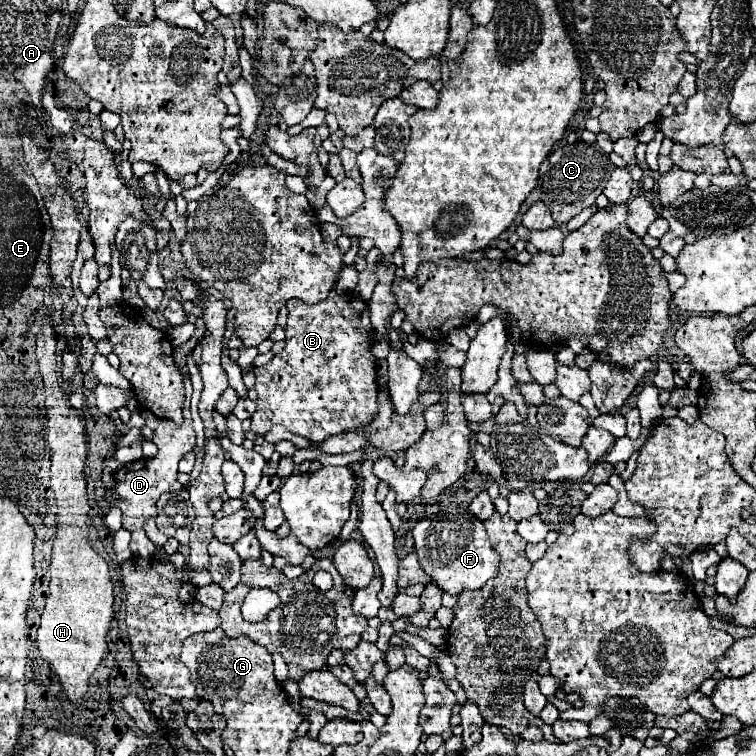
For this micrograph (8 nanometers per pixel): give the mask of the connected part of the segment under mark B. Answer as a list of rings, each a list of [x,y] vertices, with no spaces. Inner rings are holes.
[[[335,290],[329,292],[329,296],[323,300],[323,302],[317,302],[317,304],[303,304],[301,300],[289,300],[287,302],[287,308],[289,308],[289,316],[287,316],[287,338],[285,338],[285,348],[275,354],[275,358],[271,362],[267,362],[265,366],[259,366],[255,368],[255,376],[257,376],[257,382],[255,382],[255,390],[259,394],[259,400],[257,400],[257,410],[255,414],[251,416],[251,432],[255,432],[255,436],[265,436],[271,426],[275,424],[281,424],[285,426],[287,430],[291,430],[293,434],[299,434],[311,442],[323,442],[325,438],[333,436],[333,434],[341,434],[341,432],[351,432],[351,430],[361,430],[365,428],[369,422],[375,420],[379,408],[377,408],[377,382],[375,382],[375,356],[371,354],[371,346],[375,344],[375,330],[369,322],[369,308],[367,304],[357,298],[355,294],[347,292],[347,294],[337,294]]]

